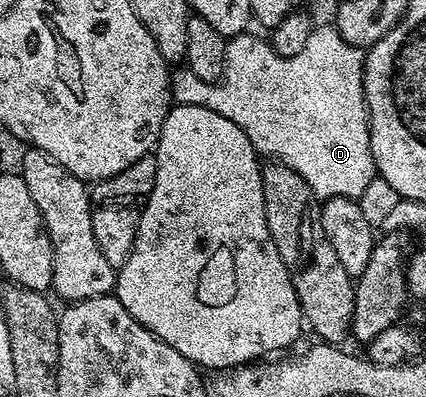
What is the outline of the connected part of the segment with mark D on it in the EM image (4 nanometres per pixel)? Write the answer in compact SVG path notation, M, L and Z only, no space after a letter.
M319 25L313 28L307 36L306 43L302 45L301 50L289 57L281 57L272 50L268 41L253 42L252 33L232 35L225 44L225 73L221 75L219 81L214 84L199 80L199 76L195 76L195 72L191 72L187 68L174 69L171 74L171 98L174 103L184 104L186 106L206 106L211 112L221 114L227 120L231 120L239 128L243 128L243 132L251 140L254 150L261 156L272 156L274 159L280 160L286 166L290 166L295 173L305 182L310 191L314 195L321 194L322 197L332 197L334 194L343 194L353 196L361 190L363 185L369 179L374 177L375 167L373 164L373 155L367 152L367 115L364 109L359 106L359 54L357 58L358 47L354 43L346 42L341 36L340 29L329 26Z

